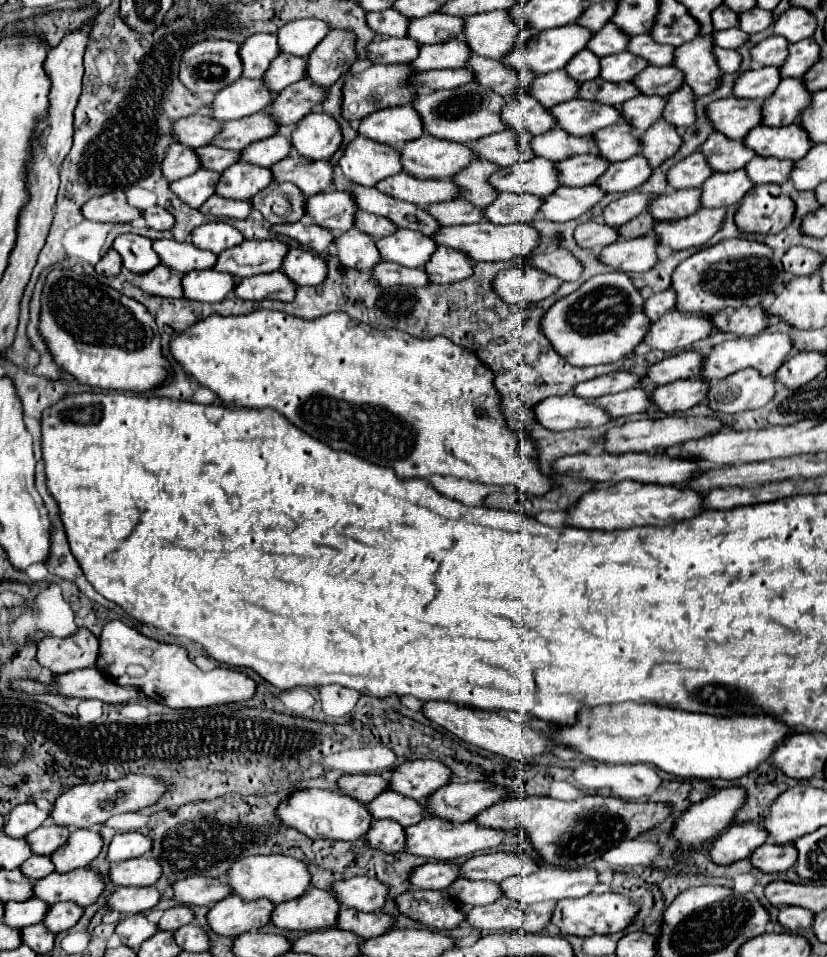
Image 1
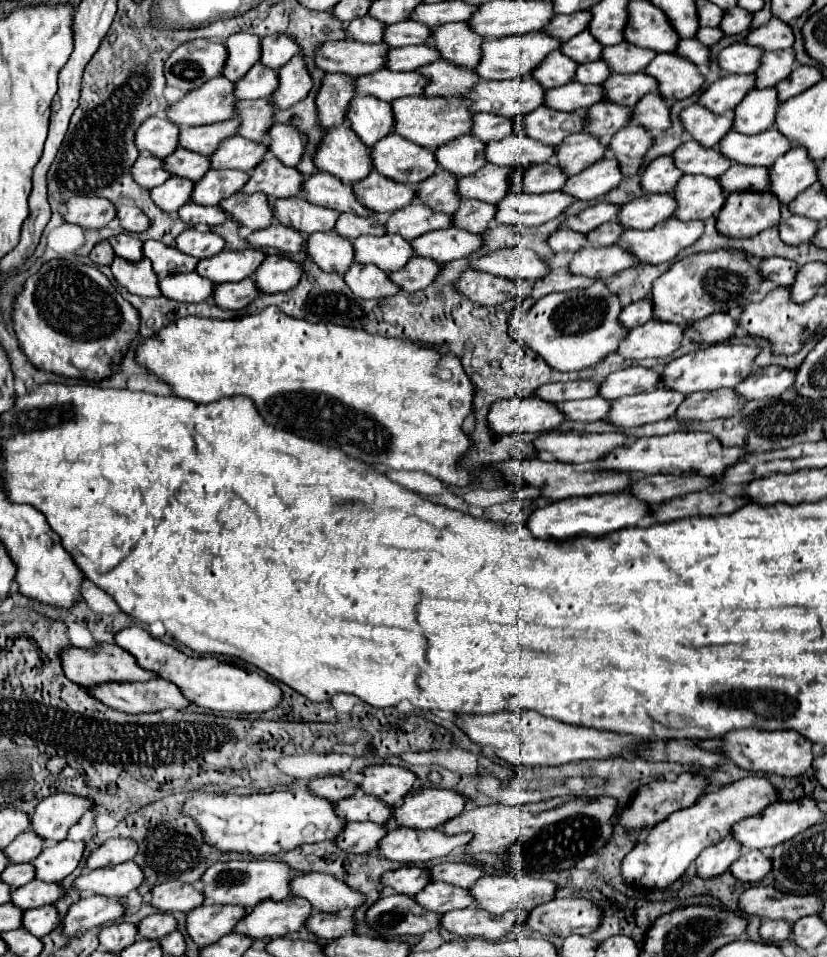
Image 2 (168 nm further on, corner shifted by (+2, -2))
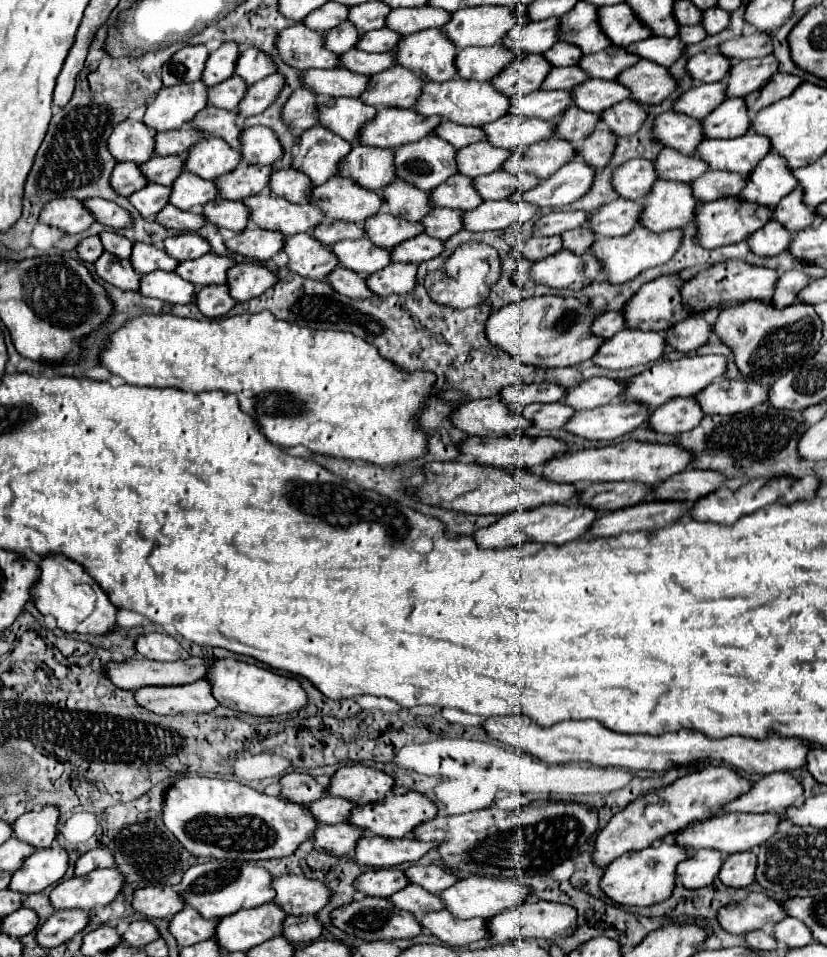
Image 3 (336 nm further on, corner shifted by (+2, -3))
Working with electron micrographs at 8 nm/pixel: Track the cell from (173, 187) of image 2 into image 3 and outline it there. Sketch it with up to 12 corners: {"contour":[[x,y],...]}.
{"contour":[[146,184],[130,194],[130,204],[152,220],[168,204],[168,186]]}

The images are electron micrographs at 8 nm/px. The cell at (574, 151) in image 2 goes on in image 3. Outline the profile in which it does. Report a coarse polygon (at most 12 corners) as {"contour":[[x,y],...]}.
{"contour":[[554,136],[522,152],[502,170],[538,180],[574,156],[574,146]]}

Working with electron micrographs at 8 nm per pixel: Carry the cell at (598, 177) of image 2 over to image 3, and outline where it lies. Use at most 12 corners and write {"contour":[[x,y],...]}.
{"contour":[[572,160],[510,200],[558,208],[590,190],[594,168]]}

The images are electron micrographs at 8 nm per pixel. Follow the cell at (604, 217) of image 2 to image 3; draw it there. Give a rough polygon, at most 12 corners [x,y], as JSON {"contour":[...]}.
{"contour":[[550,212],[534,222],[536,236],[584,226],[586,212]]}

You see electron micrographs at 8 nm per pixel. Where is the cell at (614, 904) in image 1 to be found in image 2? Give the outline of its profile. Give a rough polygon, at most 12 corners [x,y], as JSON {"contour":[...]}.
{"contour":[[552,899],[526,923],[542,935],[590,935],[604,911],[588,899]]}

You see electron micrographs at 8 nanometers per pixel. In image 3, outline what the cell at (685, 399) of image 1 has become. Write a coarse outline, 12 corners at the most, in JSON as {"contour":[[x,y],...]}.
{"contour":[[620,398],[574,412],[562,428],[616,440],[642,426],[646,406]]}

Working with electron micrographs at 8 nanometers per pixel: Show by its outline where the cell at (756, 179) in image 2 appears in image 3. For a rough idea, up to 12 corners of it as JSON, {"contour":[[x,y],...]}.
{"contour":[[710,170],[692,180],[692,196],[712,202],[738,196],[742,174]]}

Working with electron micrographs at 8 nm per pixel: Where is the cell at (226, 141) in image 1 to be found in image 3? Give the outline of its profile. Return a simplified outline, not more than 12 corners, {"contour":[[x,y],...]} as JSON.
{"contour":[[194,128],[158,132],[154,136],[156,156],[184,154],[202,134]]}

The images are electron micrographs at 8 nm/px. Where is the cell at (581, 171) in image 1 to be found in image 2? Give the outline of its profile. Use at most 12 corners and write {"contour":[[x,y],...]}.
{"contour":[[556,163],[518,169],[514,193],[560,191],[568,175]]}

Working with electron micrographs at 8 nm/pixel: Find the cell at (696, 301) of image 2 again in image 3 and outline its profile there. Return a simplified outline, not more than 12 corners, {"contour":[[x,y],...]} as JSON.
{"contour":[[676,274],[646,282],[622,308],[626,328],[664,332],[686,312]]}

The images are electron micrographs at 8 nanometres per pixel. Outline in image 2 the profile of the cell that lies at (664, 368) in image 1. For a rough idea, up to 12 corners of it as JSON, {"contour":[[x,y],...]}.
{"contour":[[632,365],[600,385],[606,399],[656,389],[662,373]]}

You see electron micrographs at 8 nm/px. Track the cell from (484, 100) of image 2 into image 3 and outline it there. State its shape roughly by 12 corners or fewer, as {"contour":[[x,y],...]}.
{"contour":[[426,82],[420,116],[482,126],[510,100],[490,82]]}

